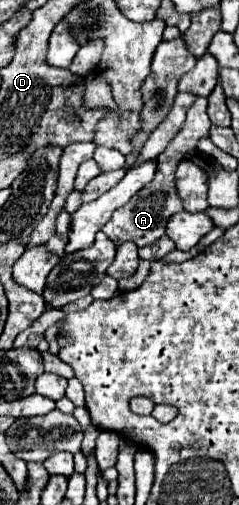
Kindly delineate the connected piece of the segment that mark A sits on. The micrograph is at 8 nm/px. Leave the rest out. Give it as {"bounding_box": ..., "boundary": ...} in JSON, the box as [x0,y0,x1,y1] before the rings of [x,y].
{"bounding_box":[102,97,210,247],"boundary":[[[198,97],[196,103],[188,109],[186,113],[186,121],[182,125],[182,129],[176,133],[176,137],[168,143],[168,147],[158,155],[158,165],[156,165],[156,175],[154,179],[142,187],[124,207],[120,207],[112,219],[102,227],[102,231],[106,233],[106,237],[114,243],[114,245],[122,245],[126,241],[132,241],[136,243],[138,247],[144,247],[144,245],[150,245],[154,241],[158,241],[162,235],[164,235],[164,229],[166,229],[166,221],[182,211],[182,201],[178,199],[178,193],[174,189],[174,173],[176,173],[176,167],[178,163],[184,159],[184,155],[190,151],[190,149],[196,149],[196,143],[198,139],[202,137],[208,137],[208,131],[210,131],[210,119],[208,119],[208,113],[206,113],[206,105],[208,105],[208,99],[206,97]]]}

